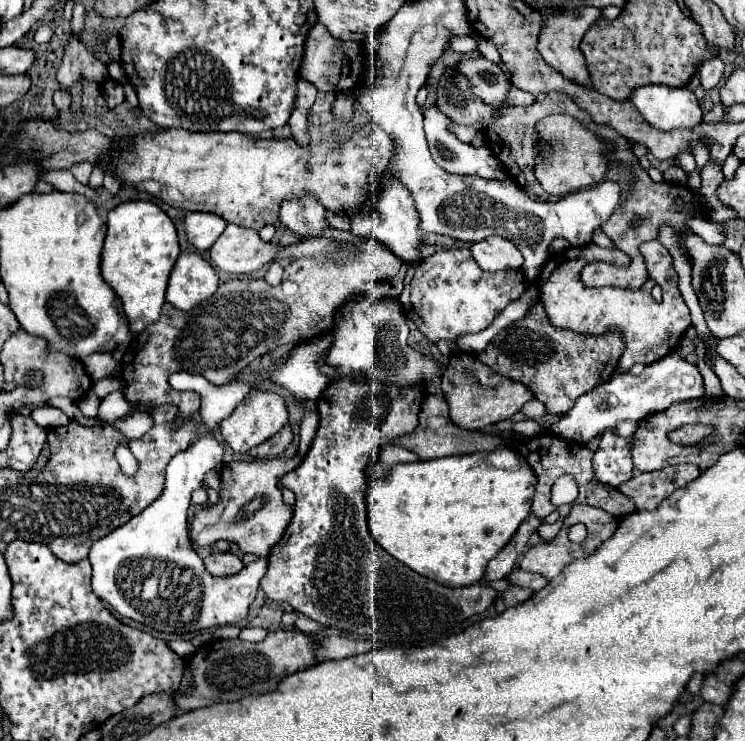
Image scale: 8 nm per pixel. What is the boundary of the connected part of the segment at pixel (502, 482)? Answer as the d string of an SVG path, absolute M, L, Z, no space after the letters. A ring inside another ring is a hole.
M498 447L492 453L470 453L470 455L452 455L452 457L442 457L442 459L400 463L400 465L394 465L384 477L370 481L370 485L368 485L366 499L368 499L368 507L370 507L370 511L368 511L370 533L394 559L408 565L412 571L416 571L436 583L442 583L446 587L466 587L466 585L472 585L484 577L488 561L498 555L498 551L512 539L512 535L516 533L520 523L530 515L534 487L536 487L536 475L532 473L532 467L528 465L528 461L524 461L524 457L520 453L516 453L510 447Z

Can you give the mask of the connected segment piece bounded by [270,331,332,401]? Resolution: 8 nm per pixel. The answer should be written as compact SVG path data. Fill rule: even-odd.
M332 331L300 343L290 351L284 363L276 365L270 375L270 383L286 389L300 401L316 401L328 383L328 377L322 373L322 361L328 355L328 345L332 345Z

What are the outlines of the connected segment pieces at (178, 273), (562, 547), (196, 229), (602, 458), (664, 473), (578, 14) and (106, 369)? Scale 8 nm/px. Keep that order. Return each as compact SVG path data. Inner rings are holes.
M180 253L168 281L166 301L188 311L200 301L212 297L218 289L216 269L198 253Z
M562 529L554 541L550 543L540 543L528 549L528 553L520 561L520 569L538 573L552 581L572 559L582 559L588 557L588 551L584 545L574 545L566 539L566 529Z
M186 213L184 229L186 229L188 241L196 249L208 251L226 229L226 221L216 217L214 213Z
M606 431L600 439L598 451L594 453L592 465L632 465L630 461L630 437L616 437L612 431Z
M666 465L660 471L636 473L630 481L620 485L620 493L630 497L636 509L656 509L664 499L668 499L676 489L694 481L700 475L700 467L686 465Z
M584 7L584 9L572 9L572 11L556 11L556 9L540 9L544 17L544 25L540 29L540 41L538 49L548 65L558 69L564 77L570 77L572 81L578 81L582 85L590 85L588 71L584 65L584 55L580 53L580 41L584 33L588 31L588 25L592 21L600 19L600 9L598 7Z
M94 353L84 359L86 373L96 381L102 377L112 377L116 373L116 361L110 353Z

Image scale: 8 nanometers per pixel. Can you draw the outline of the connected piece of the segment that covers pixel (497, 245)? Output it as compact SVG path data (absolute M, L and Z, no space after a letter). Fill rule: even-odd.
M492 235L484 241L478 241L470 247L476 263L486 271L502 271L502 269L520 269L522 253L518 247L498 235Z

